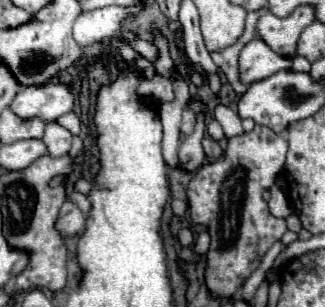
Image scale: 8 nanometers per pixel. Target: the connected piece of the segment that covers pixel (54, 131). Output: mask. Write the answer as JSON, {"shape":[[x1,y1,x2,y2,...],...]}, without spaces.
{"shape":[[48,122,42,140,44,140,46,148,48,148,48,154,50,154,52,158,58,158,58,156,68,154,70,144,72,144,72,134,70,134,66,128,62,128,60,124]]}

